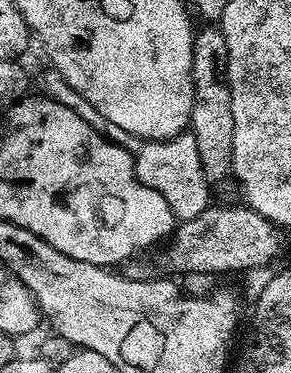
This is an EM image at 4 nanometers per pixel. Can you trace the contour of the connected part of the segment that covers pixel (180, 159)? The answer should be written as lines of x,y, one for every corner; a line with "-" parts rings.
184,133
172,139
152,139
144,142
143,148
134,152
134,157
135,172
141,185
157,189
157,193
165,197
169,209
173,209
176,220
197,217
197,213
201,213
212,202
212,188
203,172
201,153
197,153
194,135

